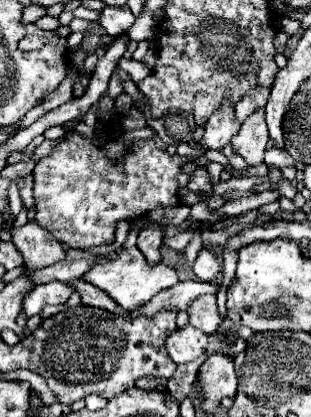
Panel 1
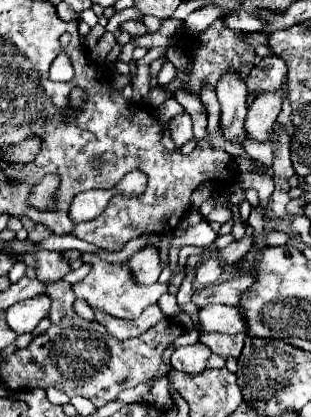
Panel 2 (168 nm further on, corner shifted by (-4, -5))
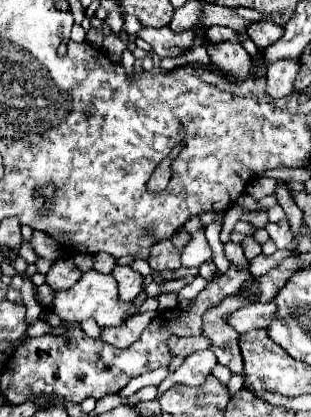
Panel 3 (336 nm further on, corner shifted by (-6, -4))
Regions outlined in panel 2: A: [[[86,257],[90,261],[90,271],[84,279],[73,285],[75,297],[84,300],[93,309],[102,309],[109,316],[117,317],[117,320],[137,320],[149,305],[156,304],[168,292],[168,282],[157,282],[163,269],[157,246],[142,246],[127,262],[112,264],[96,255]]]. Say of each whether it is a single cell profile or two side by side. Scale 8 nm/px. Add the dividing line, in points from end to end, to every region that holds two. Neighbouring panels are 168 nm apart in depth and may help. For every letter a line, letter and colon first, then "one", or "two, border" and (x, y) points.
A: two, border (128, 261), (132, 277), (138, 283), (149, 284), (156, 282)

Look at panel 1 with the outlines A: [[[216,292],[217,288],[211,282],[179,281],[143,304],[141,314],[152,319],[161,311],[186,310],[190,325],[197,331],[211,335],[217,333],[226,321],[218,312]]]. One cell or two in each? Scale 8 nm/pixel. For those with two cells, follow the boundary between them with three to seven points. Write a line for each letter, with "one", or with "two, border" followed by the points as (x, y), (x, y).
A: two, border (214, 293), (206, 292), (199, 295), (186, 310)

